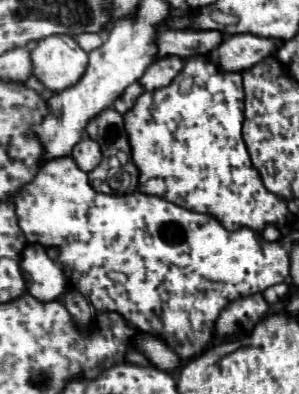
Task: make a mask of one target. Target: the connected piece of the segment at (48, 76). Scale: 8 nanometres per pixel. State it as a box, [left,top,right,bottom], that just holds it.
[30,35,88,93]

